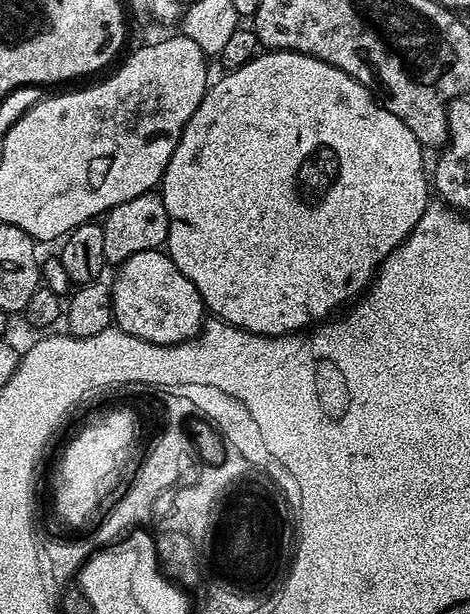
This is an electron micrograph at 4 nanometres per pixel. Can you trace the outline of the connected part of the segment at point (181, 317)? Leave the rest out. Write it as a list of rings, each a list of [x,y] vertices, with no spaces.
[[[162,249],[140,251],[140,255],[132,255],[117,266],[115,273],[118,274],[110,290],[114,304],[113,324],[122,333],[153,345],[179,345],[202,332],[204,306],[200,291],[196,291],[192,279],[176,267],[169,252]]]

